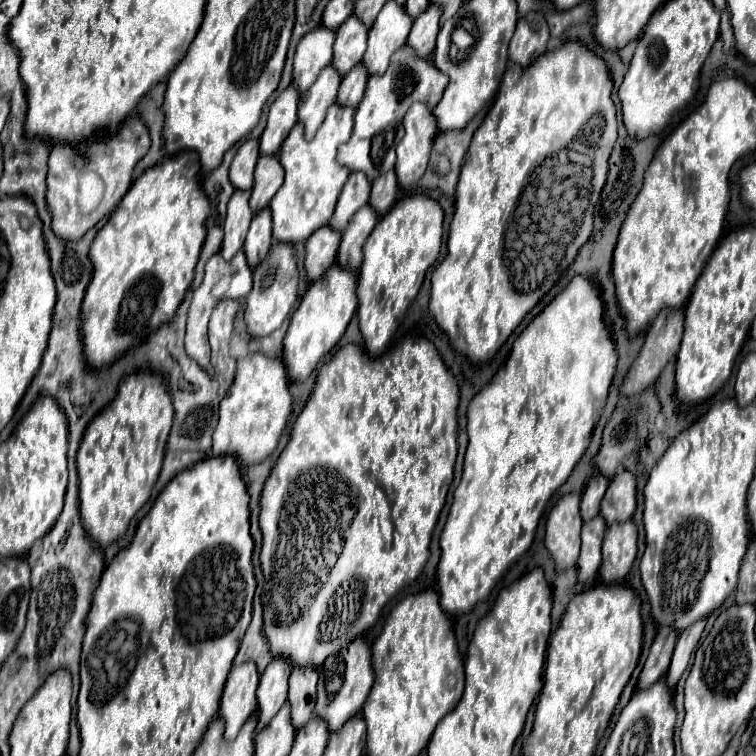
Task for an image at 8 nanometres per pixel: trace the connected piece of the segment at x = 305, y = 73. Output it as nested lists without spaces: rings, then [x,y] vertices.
[[[319,26],[301,38],[293,62],[293,84],[299,92],[307,92],[317,80],[319,72],[331,64],[333,42],[335,32],[325,26]]]

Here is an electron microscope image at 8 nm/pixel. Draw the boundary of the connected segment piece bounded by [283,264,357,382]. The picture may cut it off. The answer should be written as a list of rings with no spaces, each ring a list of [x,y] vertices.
[[[335,264],[305,292],[301,306],[291,316],[291,324],[283,338],[283,362],[293,382],[305,382],[317,368],[319,360],[325,354],[329,354],[333,346],[339,342],[339,338],[343,336],[349,320],[357,310],[355,288],[357,288],[355,272]]]

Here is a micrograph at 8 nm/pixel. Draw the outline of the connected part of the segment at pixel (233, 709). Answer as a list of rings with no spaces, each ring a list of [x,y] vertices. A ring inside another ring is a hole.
[[[253,662],[235,664],[229,672],[223,696],[221,696],[221,708],[219,716],[225,720],[225,740],[233,740],[241,726],[247,722],[247,718],[257,710],[257,690],[259,684],[259,672]]]

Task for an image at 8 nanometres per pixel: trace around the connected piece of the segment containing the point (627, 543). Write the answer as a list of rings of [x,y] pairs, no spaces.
[[[633,520],[607,528],[603,540],[603,562],[599,568],[603,584],[619,584],[637,556],[637,526]]]

